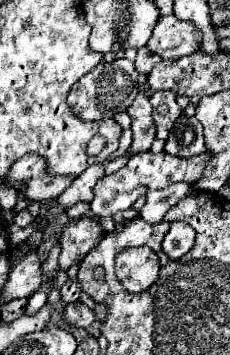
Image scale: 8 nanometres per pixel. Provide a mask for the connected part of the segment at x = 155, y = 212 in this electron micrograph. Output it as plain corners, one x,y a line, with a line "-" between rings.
176,182
164,190
156,190
156,192
148,192
146,194
146,204
140,210
140,216
150,222
156,224
164,218
164,214
184,196
194,194
194,188
188,182

